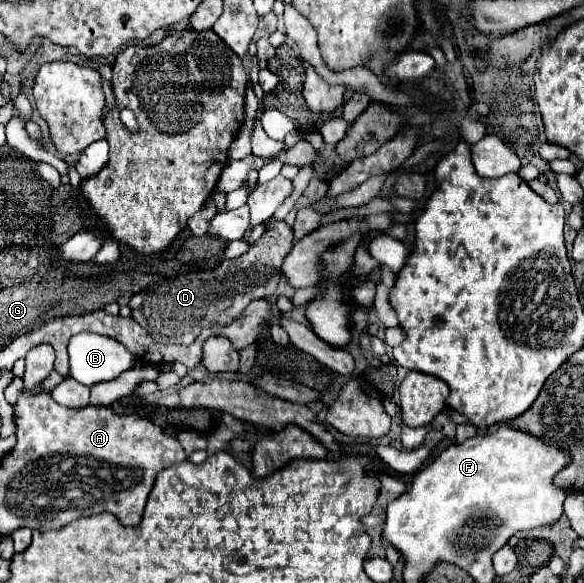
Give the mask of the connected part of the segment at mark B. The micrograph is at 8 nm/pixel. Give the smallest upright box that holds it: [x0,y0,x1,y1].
[69,333,135,385]

